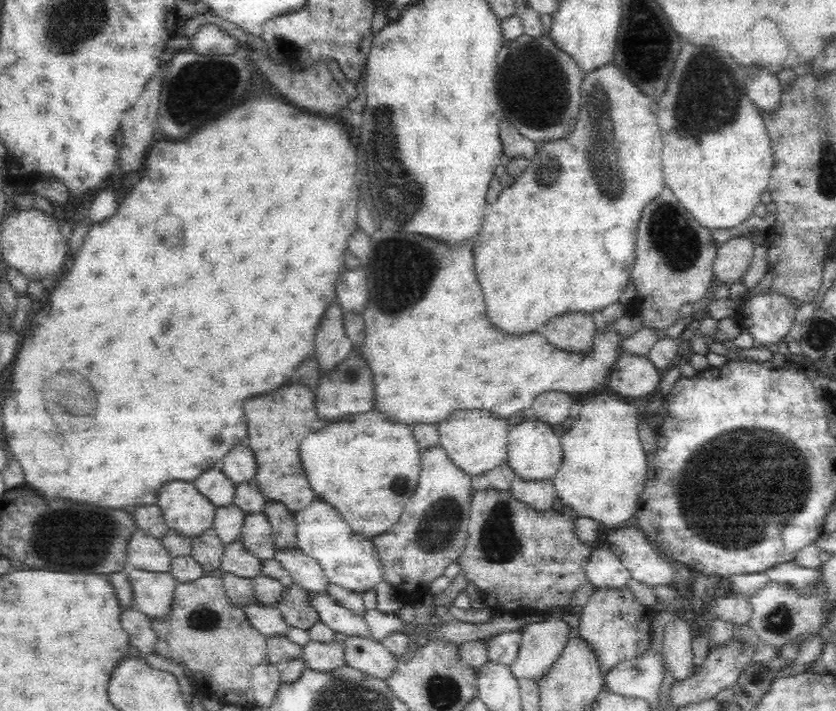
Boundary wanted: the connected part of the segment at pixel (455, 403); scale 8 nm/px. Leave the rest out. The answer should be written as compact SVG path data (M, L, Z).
M374 232L369 237L372 250L370 250L370 256L366 255L368 262L364 264L365 279L369 286L369 303L366 310L361 312L364 323L362 340L358 340L354 344L354 352L355 354L358 352L356 357L364 360L366 367L370 369L371 383L374 386L372 388L370 412L378 413L380 419L384 419L388 424L404 424L408 426L414 426L415 424L437 425L445 421L450 416L450 413L465 410L484 410L494 417L508 419L510 416L514 417L516 414L521 414L525 408L530 408L534 399L541 392L558 390L574 393L600 388L607 376L609 367L618 357L616 356L616 351L614 351L614 344L618 337L614 335L610 328L606 328L604 333L598 333L593 359L590 359L590 357L578 357L556 350L542 338L542 334L534 334L534 336L526 336L526 338L506 338L506 336L498 334L496 330L492 330L488 320L486 320L480 284L476 282L476 274L472 270L472 242L466 243L466 246L450 252L446 246L438 246L436 242L424 240L422 236L378 234L378 232Z

